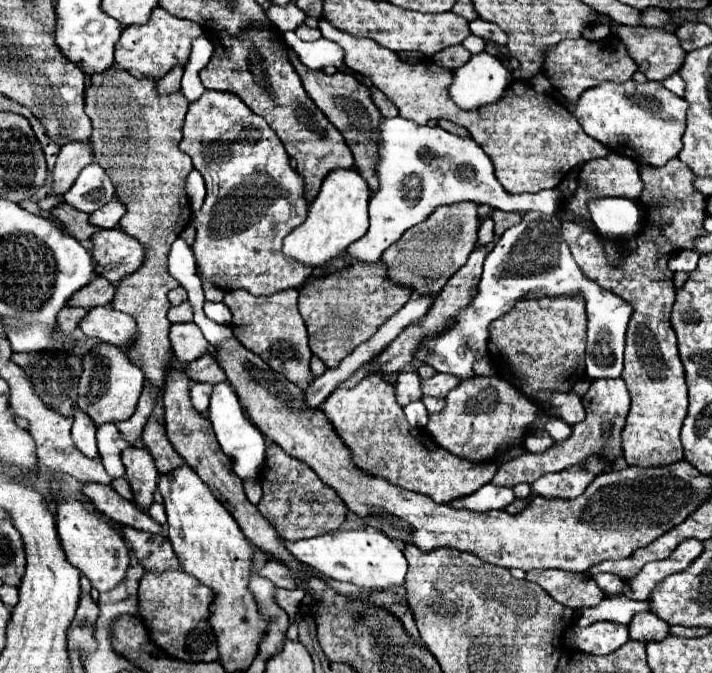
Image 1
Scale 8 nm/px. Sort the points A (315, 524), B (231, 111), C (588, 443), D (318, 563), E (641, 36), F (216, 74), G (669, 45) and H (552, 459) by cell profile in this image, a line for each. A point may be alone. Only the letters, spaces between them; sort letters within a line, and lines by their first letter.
A
B
C H
D
E G
F

